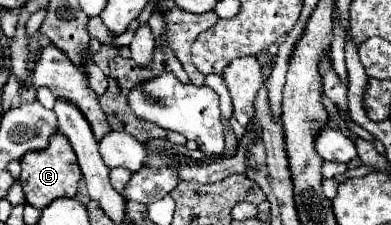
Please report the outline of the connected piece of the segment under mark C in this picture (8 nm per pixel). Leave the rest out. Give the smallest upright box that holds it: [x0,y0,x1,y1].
[21,133,81,209]

